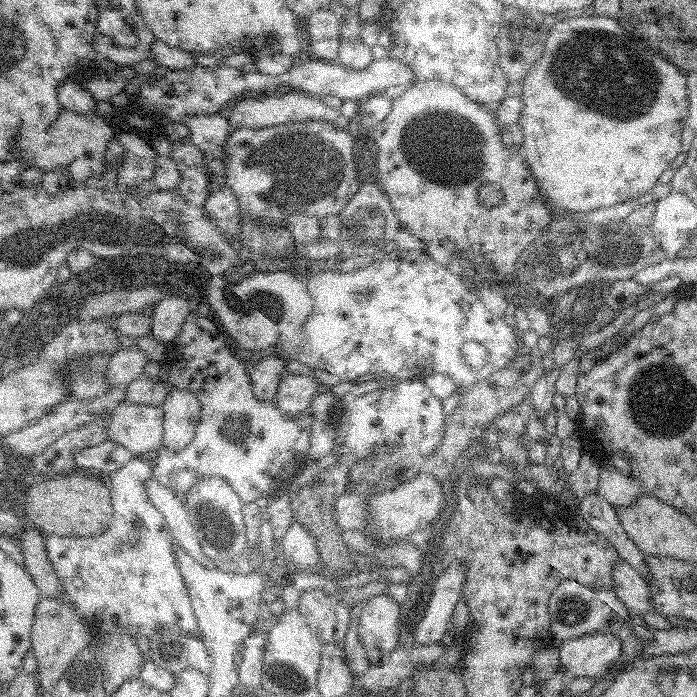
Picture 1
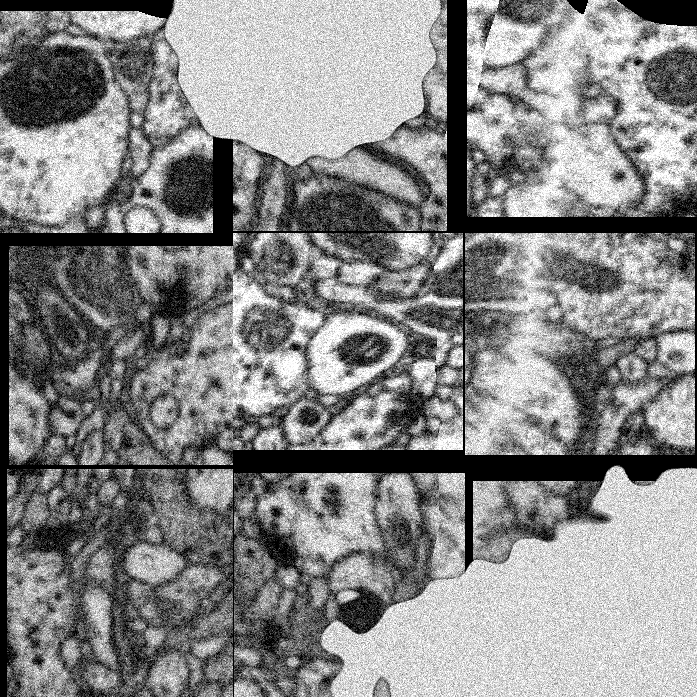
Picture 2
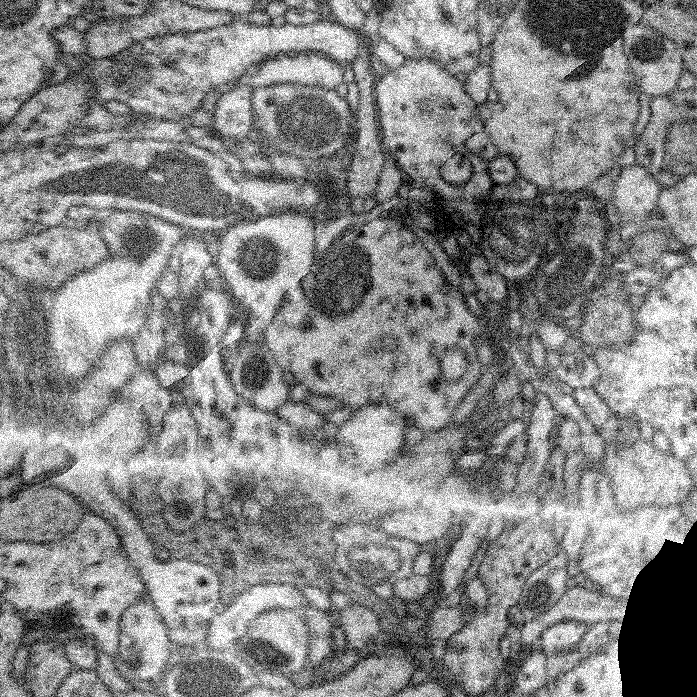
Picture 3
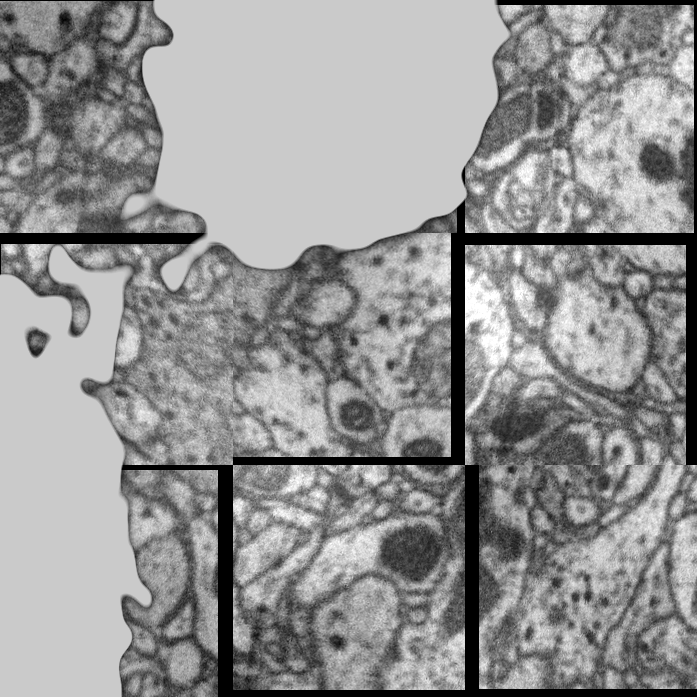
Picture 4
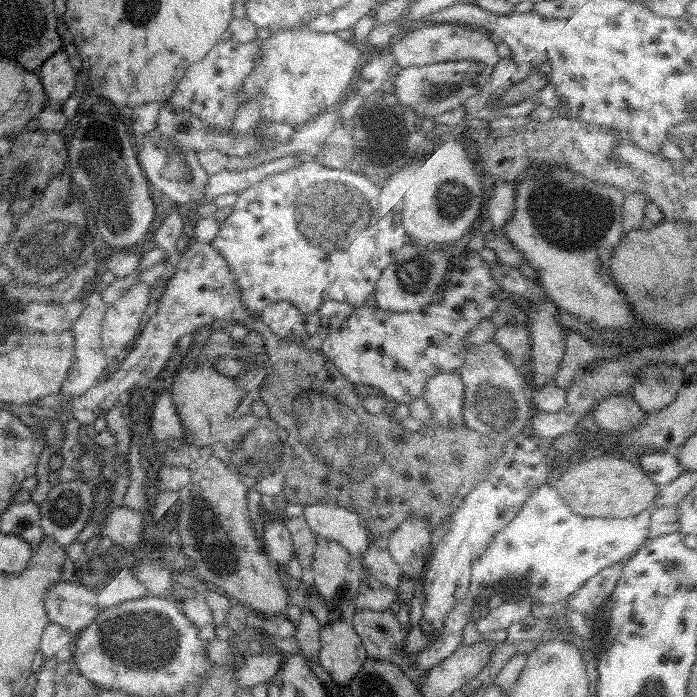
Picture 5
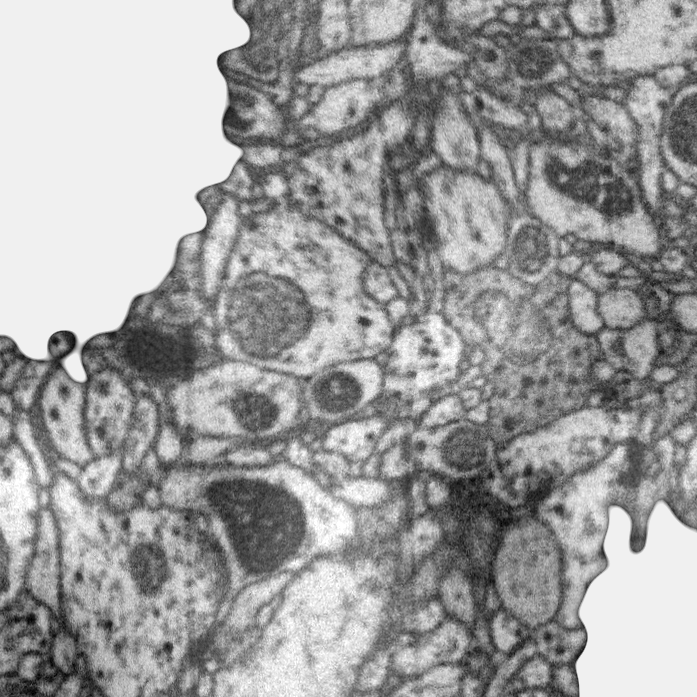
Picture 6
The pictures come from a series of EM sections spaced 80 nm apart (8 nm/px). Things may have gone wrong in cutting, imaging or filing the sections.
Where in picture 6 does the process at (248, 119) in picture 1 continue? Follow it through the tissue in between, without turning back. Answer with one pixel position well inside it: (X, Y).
(61, 406)

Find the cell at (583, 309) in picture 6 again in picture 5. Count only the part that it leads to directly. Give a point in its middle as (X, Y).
(348, 529)

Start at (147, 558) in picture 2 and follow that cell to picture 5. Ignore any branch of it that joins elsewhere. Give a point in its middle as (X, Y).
(165, 424)

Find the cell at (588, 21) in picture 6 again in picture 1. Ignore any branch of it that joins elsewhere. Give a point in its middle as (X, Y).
(588, 656)

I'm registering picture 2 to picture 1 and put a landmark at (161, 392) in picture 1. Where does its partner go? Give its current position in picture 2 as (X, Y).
(416, 437)

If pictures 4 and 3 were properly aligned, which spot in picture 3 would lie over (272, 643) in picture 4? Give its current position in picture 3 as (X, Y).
(27, 362)

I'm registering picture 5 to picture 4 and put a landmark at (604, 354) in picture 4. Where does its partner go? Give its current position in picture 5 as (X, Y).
(309, 63)

